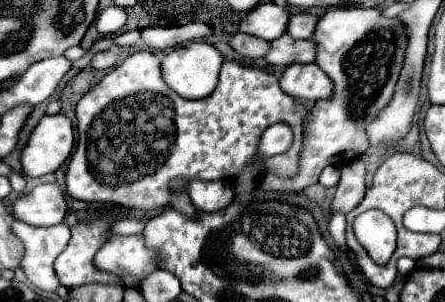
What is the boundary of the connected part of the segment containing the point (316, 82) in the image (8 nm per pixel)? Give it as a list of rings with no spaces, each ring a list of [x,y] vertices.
[[[317,63],[289,65],[281,77],[281,89],[297,101],[319,101],[333,95],[333,83]]]

